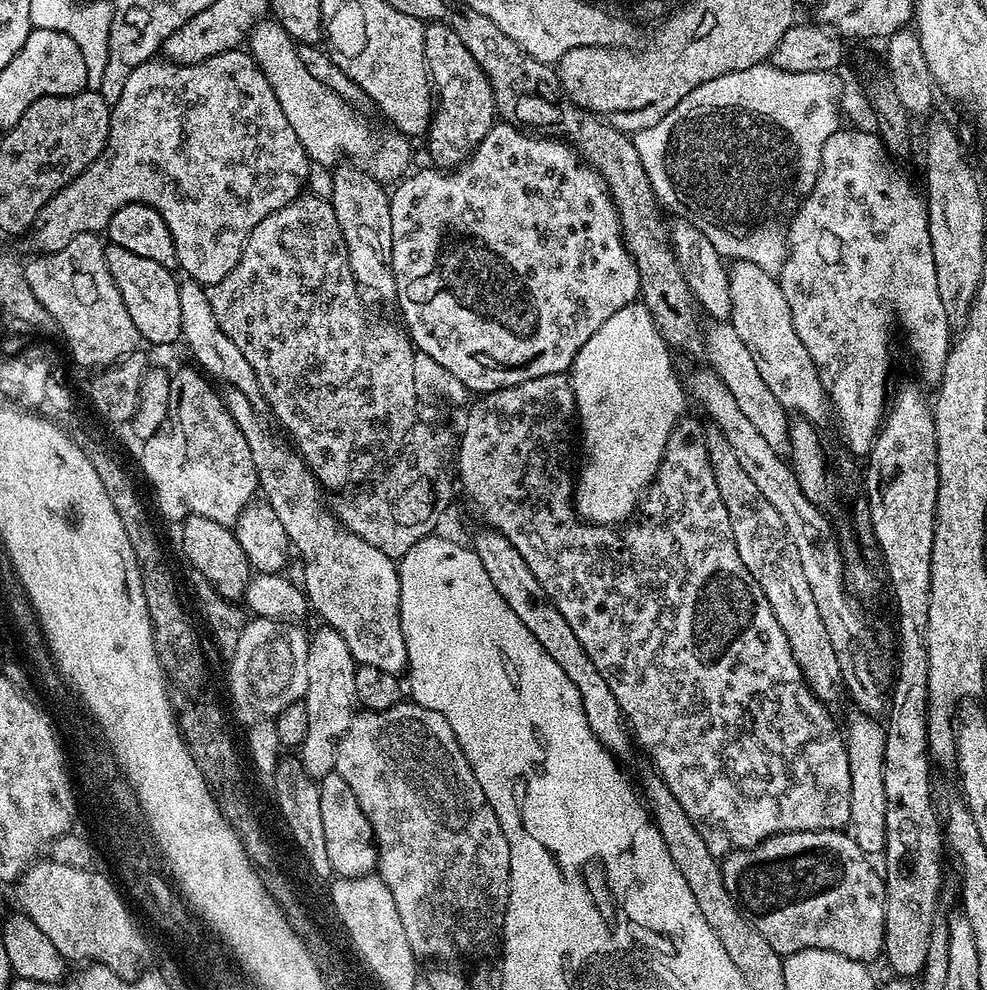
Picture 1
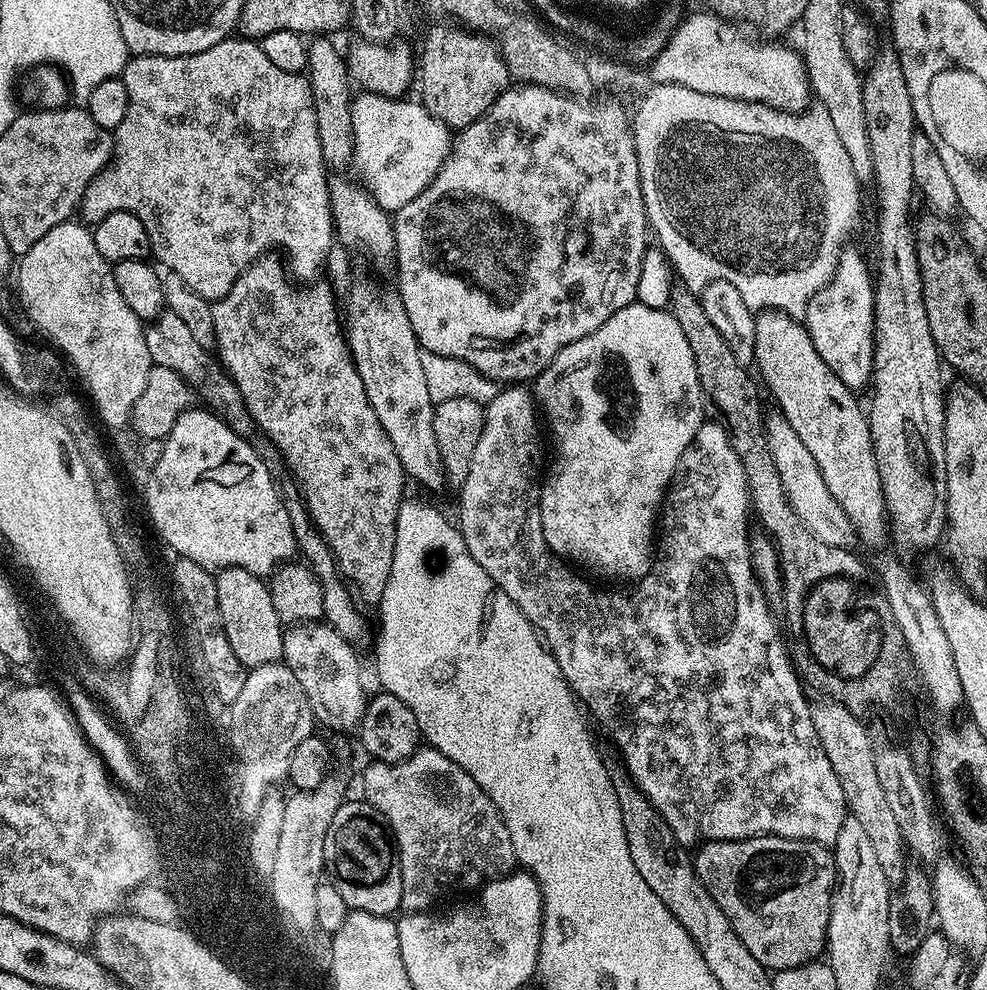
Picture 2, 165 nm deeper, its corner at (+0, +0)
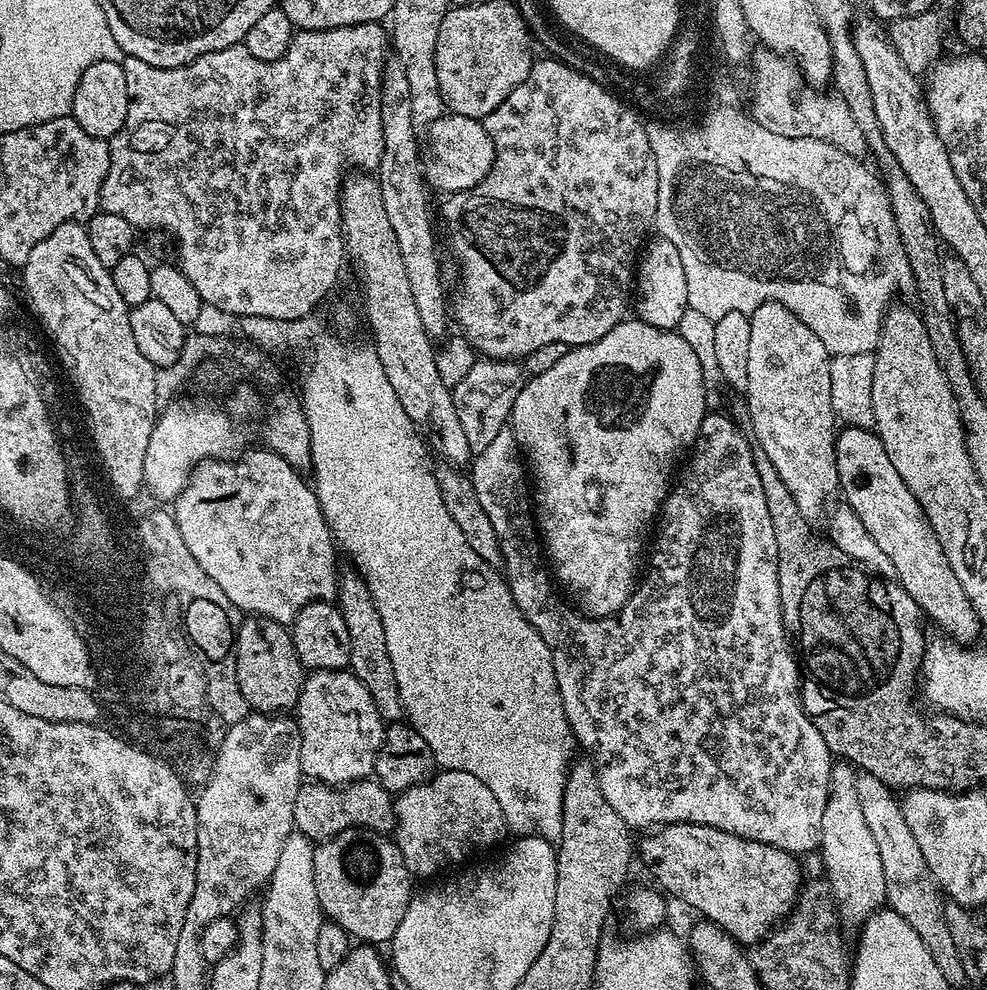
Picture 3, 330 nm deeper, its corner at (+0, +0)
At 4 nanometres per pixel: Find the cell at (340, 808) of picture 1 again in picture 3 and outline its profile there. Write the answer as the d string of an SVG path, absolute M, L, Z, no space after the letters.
M347 828L328 840L319 841L315 850L314 890L318 894L321 913L357 941L373 946L387 945L398 930L398 922L402 922L414 895L414 877L408 871L395 839L370 828Z

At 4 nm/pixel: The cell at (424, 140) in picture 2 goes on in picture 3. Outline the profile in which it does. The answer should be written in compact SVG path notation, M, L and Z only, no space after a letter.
M443 114L426 129L428 135L428 150L426 146L426 159L423 161L424 179L440 194L451 194L470 190L478 182L482 182L492 171L492 163L496 157L494 146L490 142L490 134L486 134L483 123L474 118L466 118L455 114Z

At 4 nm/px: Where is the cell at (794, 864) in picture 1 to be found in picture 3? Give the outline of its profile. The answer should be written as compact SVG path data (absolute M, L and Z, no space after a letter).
M665 824L641 836L644 837L638 840L638 860L657 880L655 883L669 897L672 895L674 899L689 904L694 911L701 912L707 923L717 924L741 946L759 944L792 911L800 897L802 864L791 852L762 842L743 840L741 836L701 824Z

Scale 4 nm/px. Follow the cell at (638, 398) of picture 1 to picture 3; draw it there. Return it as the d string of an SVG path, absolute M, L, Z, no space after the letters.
M625 319L618 326L614 326L614 330L610 330L610 334L598 338L598 342L573 347L564 358L559 359L554 366L551 366L550 370L531 377L520 389L510 417L510 431L516 435L516 441L520 443L523 455L529 461L533 460L533 464L530 464L530 472L534 477L534 504L538 509L538 528L542 533L542 548L546 553L547 563L550 565L555 579L559 583L561 580L568 587L568 592L572 595L573 600L571 603L583 615L593 618L616 615L620 611L620 607L632 597L638 583L638 573L642 568L640 551L646 548L646 540L645 544L643 540L644 528L650 527L649 529L651 529L653 527L664 498L668 495L670 485L674 480L672 463L675 462L676 456L682 455L684 451L685 455L695 445L696 435L706 415L706 409L704 409L704 368L700 365L700 356L692 349L691 342L686 337L679 336L679 331L655 328L631 319Z

